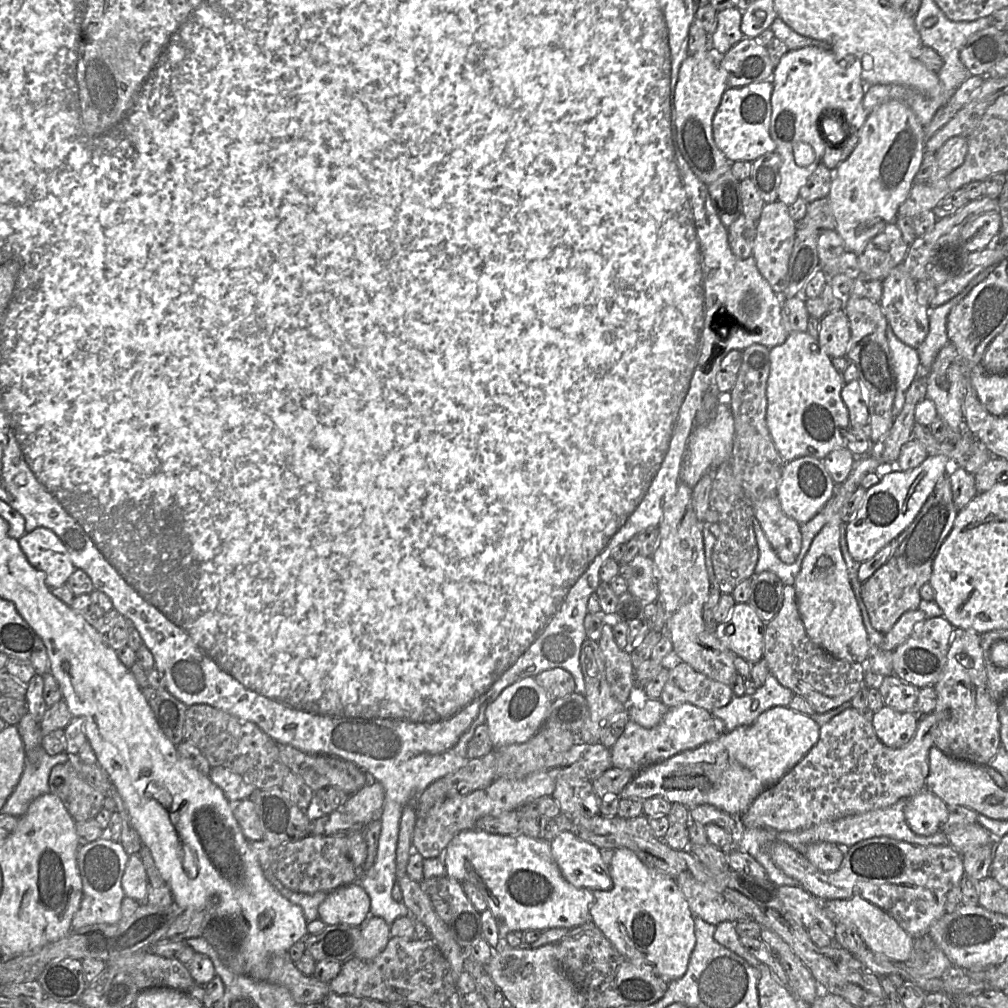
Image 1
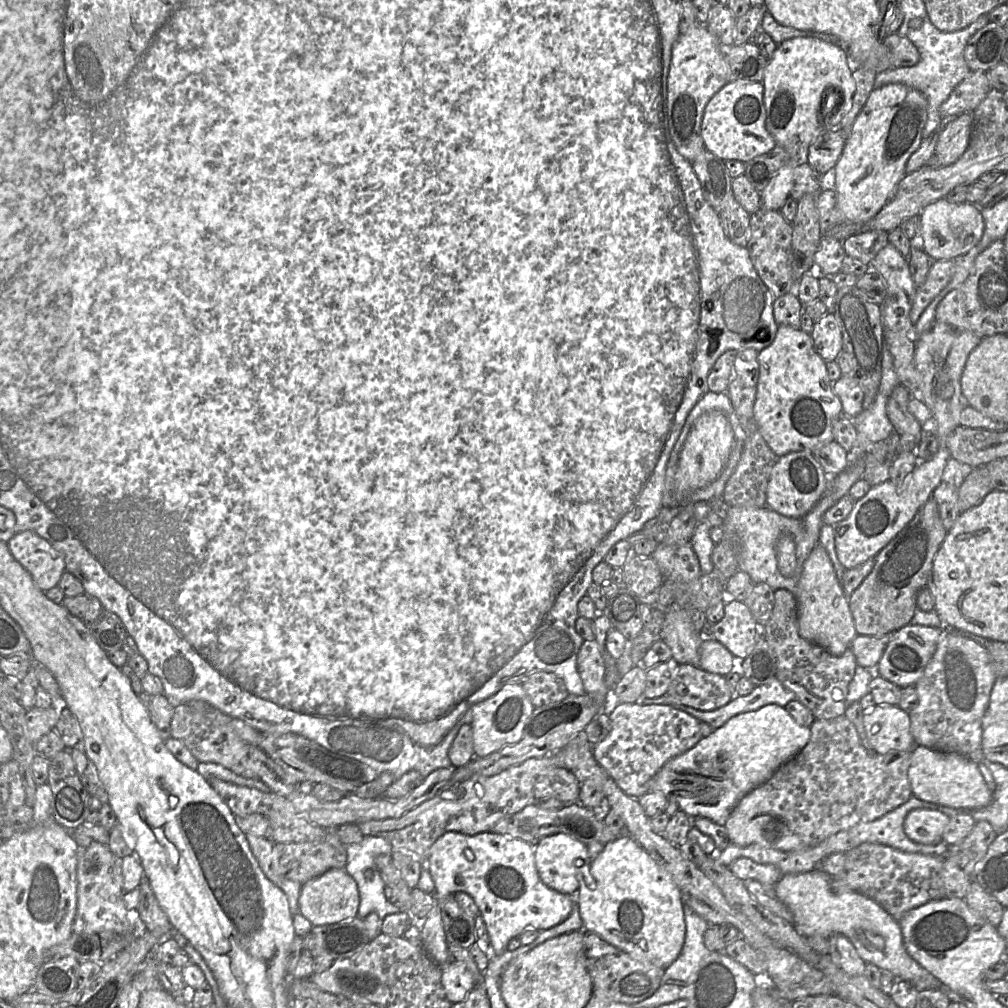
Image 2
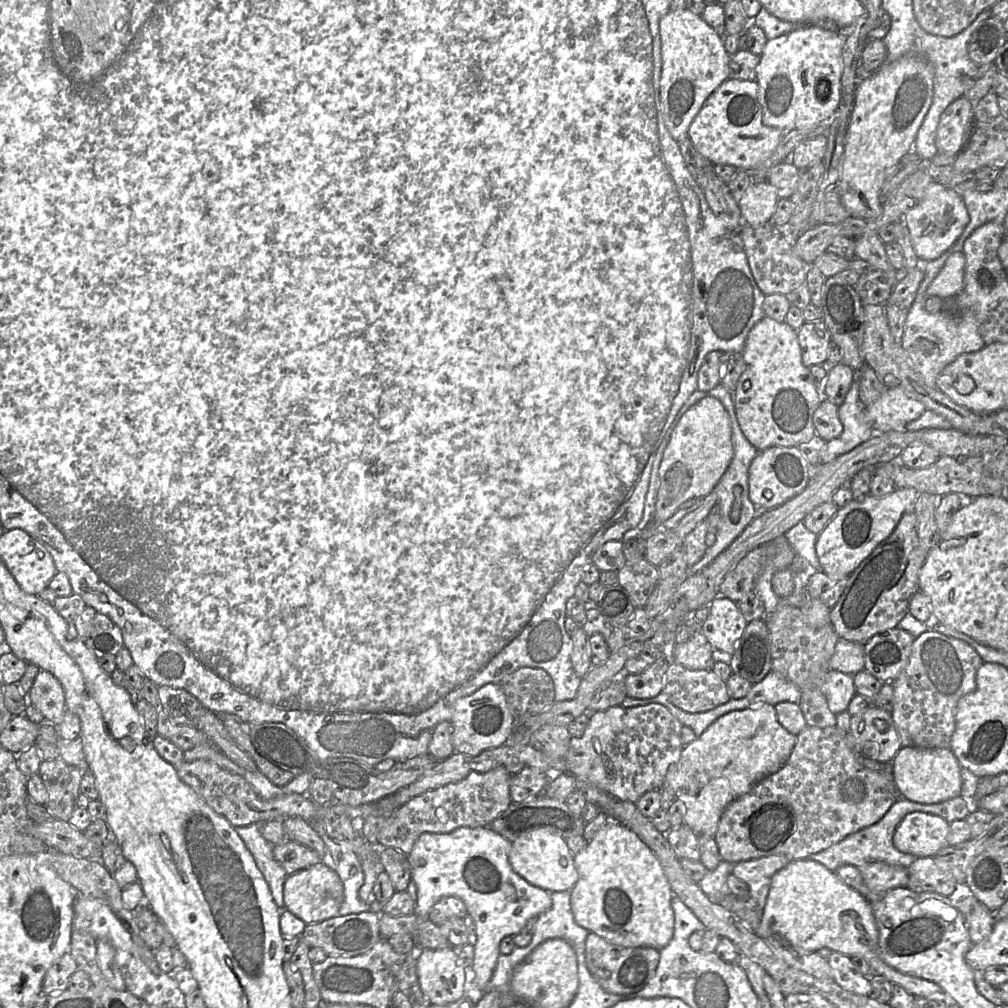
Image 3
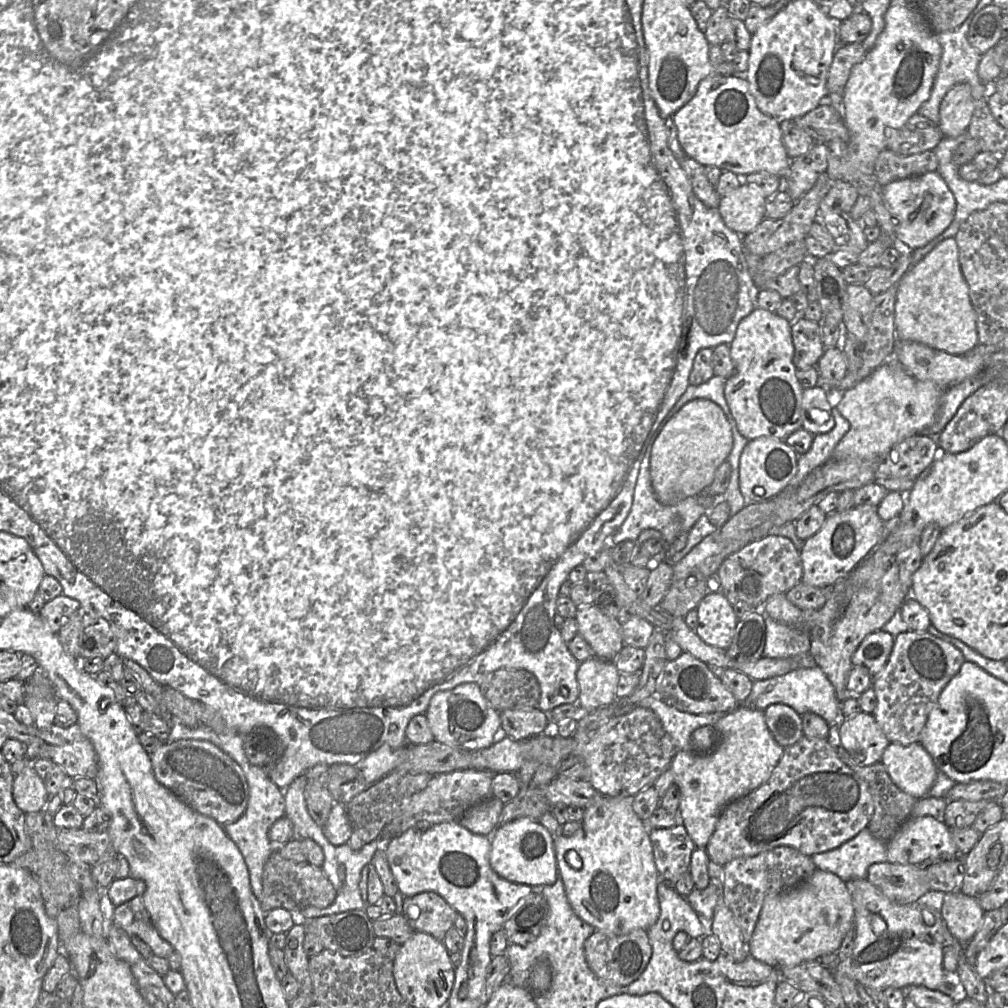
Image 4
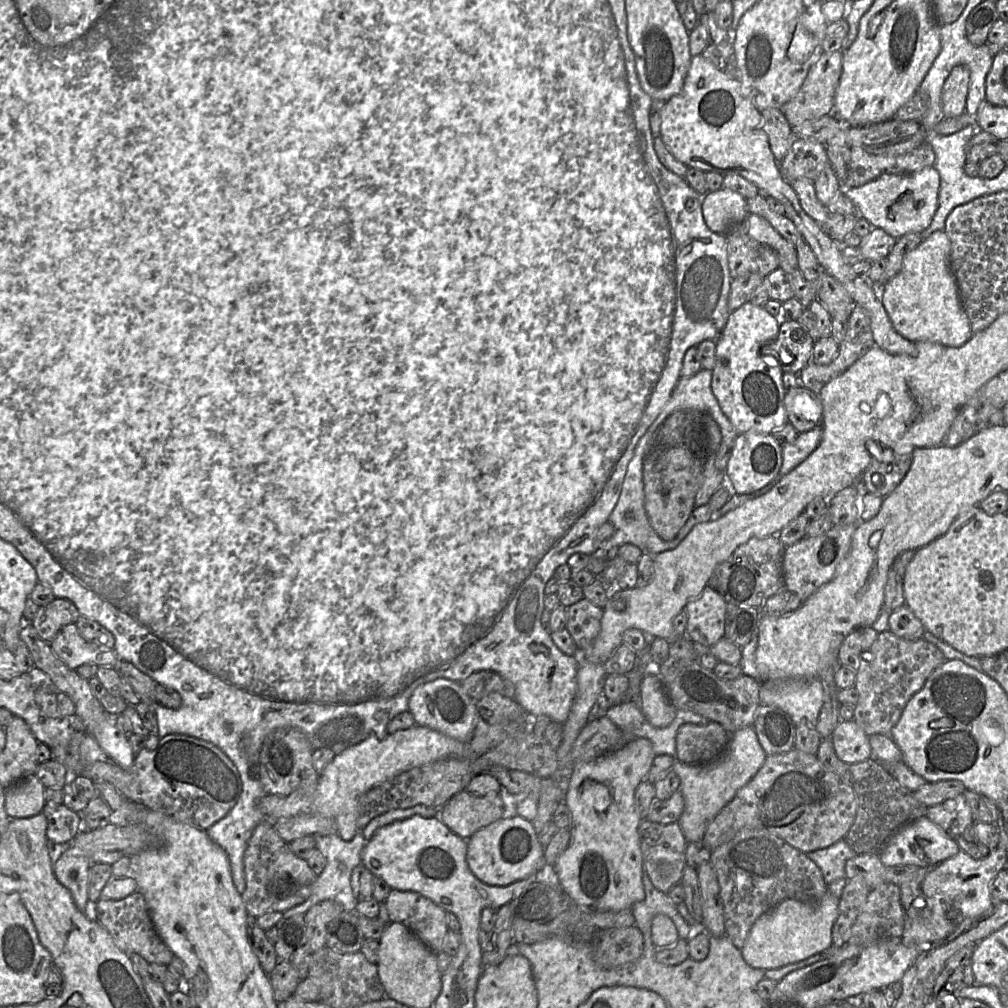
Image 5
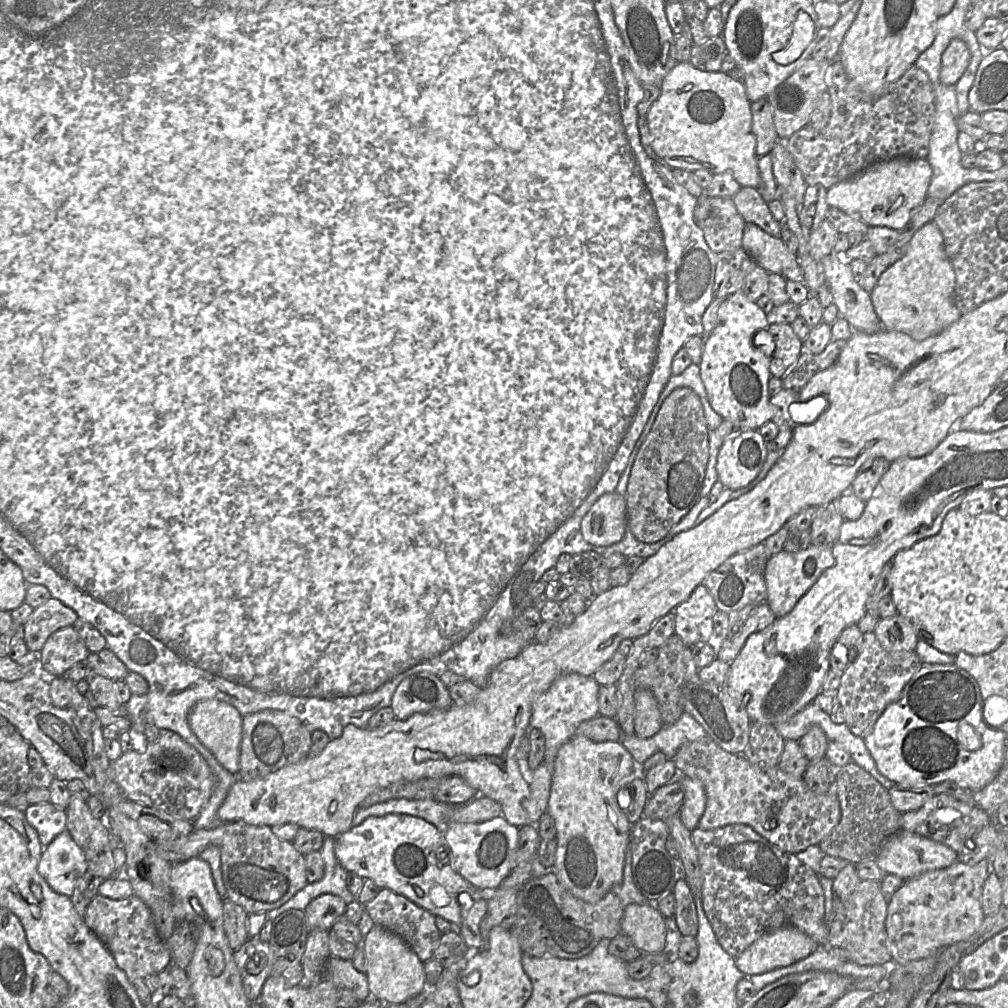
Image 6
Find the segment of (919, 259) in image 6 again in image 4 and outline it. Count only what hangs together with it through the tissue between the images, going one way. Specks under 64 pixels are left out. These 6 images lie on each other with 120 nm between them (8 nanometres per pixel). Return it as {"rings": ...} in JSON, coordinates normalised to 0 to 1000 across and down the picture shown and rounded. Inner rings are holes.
{"rings":[[[946,236],[934,239],[890,281],[888,325],[892,337],[915,340],[940,351],[958,351],[971,341],[969,314]]]}

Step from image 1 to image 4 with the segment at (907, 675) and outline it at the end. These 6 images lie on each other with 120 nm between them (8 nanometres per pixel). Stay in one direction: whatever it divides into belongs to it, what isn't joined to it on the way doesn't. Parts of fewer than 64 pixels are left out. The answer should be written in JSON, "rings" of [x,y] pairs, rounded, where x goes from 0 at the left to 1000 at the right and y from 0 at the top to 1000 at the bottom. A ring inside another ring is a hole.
{"rings":[[[876,625],[860,630],[845,651],[845,660],[856,664],[865,672],[879,660],[888,632]]]}

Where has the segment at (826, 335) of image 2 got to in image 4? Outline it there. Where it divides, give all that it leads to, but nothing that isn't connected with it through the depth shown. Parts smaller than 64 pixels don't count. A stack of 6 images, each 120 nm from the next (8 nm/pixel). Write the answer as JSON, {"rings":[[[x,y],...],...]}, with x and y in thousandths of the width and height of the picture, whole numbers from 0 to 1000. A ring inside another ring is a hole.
{"rings":[[[793,313],[785,320],[785,333],[789,346],[787,360],[791,367],[810,363],[818,347],[813,320]]]}

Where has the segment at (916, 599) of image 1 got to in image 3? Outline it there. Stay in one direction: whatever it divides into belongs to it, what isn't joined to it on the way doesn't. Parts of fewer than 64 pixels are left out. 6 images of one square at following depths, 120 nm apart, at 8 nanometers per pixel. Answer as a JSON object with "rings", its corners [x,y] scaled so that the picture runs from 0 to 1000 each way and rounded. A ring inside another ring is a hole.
{"rings":[[[906,508],[898,509],[885,530],[841,571],[836,589],[823,606],[823,620],[833,634],[858,639],[866,631],[890,623],[901,608],[905,591],[912,587],[912,566],[922,550],[912,539],[909,520],[909,511]]]}

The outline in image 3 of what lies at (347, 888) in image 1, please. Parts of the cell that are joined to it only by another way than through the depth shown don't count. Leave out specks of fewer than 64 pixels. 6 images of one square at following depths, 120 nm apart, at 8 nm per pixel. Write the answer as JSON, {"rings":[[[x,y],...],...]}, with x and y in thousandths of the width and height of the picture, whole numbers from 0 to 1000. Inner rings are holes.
{"rings":[[[316,855],[306,861],[287,867],[282,876],[282,901],[304,917],[334,910],[341,893],[340,876],[334,865]]]}

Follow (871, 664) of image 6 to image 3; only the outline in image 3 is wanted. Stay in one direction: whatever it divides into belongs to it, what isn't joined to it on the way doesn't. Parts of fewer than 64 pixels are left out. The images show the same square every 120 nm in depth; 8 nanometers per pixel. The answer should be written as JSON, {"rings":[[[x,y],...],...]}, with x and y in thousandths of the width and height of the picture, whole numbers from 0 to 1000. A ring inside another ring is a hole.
{"rings":[[[922,625],[907,634],[898,663],[884,676],[884,709],[895,741],[941,742],[947,725],[951,694],[968,683],[968,669],[975,659],[958,637]]]}

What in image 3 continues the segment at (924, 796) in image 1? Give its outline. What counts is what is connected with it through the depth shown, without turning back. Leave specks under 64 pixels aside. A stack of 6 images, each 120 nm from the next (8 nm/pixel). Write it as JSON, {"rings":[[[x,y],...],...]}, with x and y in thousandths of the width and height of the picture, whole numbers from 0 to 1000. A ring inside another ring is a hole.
{"rings":[[[905,806],[897,811],[886,828],[886,837],[894,845],[912,851],[926,850],[940,839],[942,816],[917,806]]]}

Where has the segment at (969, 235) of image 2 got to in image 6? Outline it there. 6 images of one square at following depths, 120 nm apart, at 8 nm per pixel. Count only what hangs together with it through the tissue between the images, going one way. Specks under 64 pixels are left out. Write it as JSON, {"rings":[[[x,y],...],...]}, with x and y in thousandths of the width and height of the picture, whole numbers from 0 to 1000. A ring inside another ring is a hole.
{"rings":[[[892,156],[870,160],[843,178],[820,188],[820,201],[851,215],[862,225],[881,225],[894,229],[906,209],[920,196],[926,169],[920,158]]]}

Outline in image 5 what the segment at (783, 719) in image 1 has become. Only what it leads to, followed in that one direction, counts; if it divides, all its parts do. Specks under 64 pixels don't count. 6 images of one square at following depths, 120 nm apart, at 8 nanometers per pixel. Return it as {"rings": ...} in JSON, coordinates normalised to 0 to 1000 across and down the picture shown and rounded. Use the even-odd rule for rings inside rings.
{"rings":[[[741,720],[725,728],[719,747],[705,757],[686,759],[669,754],[668,764],[675,772],[674,784],[680,795],[679,806],[673,816],[684,836],[696,836],[706,813],[749,770],[760,752],[747,720]]]}

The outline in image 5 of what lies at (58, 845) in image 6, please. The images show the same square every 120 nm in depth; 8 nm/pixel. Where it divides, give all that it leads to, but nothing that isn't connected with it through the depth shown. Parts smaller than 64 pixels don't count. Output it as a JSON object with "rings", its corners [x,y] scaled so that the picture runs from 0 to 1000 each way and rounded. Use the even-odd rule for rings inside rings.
{"rings":[[[64,842],[53,857],[53,865],[60,877],[70,885],[76,901],[94,913],[94,896],[88,894],[87,889],[89,859],[85,850]]]}

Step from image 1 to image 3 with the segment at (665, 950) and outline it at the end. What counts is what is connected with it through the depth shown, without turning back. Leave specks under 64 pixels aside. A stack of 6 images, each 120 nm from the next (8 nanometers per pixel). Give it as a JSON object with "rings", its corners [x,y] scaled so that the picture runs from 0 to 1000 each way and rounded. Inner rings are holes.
{"rings":[[[604,814],[585,834],[583,834],[579,842],[569,847],[569,857],[573,865],[573,873],[566,882],[565,897],[569,912],[575,919],[586,926],[596,929],[605,936],[614,938],[647,939],[654,943],[663,938],[669,927],[670,909],[666,899],[666,892],[669,887],[653,851],[644,839],[631,828],[631,826],[616,816]]]}

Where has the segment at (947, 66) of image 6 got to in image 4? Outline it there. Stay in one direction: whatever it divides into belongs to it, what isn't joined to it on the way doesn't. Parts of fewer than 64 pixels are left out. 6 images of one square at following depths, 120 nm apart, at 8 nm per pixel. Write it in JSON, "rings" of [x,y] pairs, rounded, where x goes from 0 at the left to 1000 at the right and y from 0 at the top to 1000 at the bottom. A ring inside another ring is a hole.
{"rings":[[[960,82],[942,87],[934,100],[932,128],[936,136],[949,136],[959,131],[967,109],[967,101]]]}

